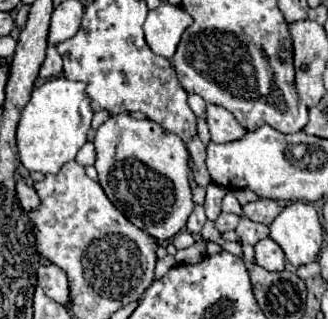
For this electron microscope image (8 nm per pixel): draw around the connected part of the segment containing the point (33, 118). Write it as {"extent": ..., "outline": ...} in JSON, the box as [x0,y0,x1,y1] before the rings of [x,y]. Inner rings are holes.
{"extent":[17,76,91,174],"outline":[[[65,76],[47,80],[43,86],[33,90],[31,100],[21,110],[17,124],[17,150],[21,164],[29,172],[35,170],[41,174],[57,174],[61,166],[73,160],[77,150],[87,142],[91,118],[91,100],[85,94],[83,82],[71,82]]]}

